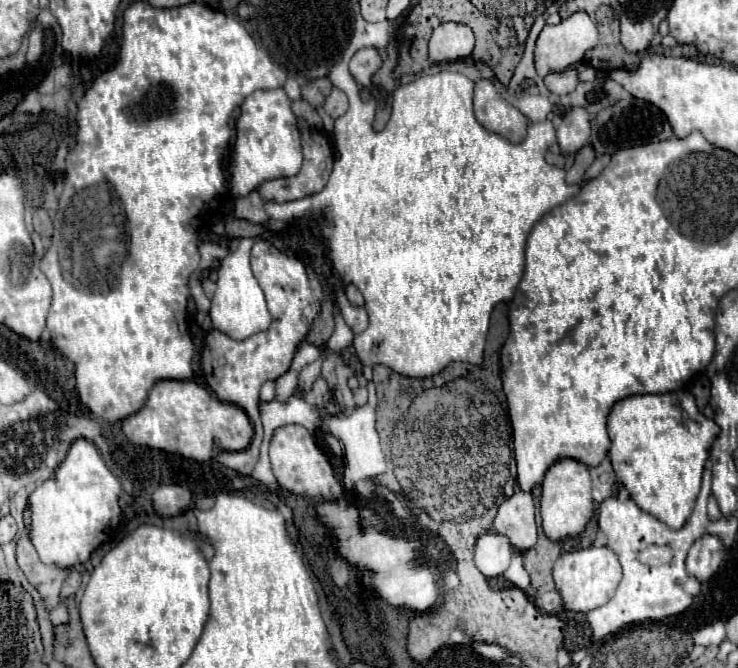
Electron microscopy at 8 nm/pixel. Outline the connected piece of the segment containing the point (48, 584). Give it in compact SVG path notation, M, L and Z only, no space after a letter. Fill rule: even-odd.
M25 510L25 532L17 544L17 562L21 566L21 570L25 572L27 580L39 590L39 594L43 596L43 602L49 608L55 608L59 604L59 592L61 592L61 584L67 578L67 574L71 570L59 570L57 566L45 566L37 554L35 548L31 546L29 538L27 538L27 510Z

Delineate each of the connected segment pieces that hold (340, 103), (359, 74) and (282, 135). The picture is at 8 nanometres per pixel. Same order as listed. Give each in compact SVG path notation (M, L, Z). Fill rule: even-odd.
M333 88L327 102L325 102L327 114L333 116L333 118L339 118L339 116L343 116L347 112L347 108L349 108L349 100L347 100L345 92L341 92L339 88Z
M371 46L371 48L363 48L363 50L359 50L359 52L351 58L351 62L349 62L349 70L351 70L353 78L357 80L357 84L361 84L361 86L369 86L373 74L381 68L381 64L383 64L383 58L381 58L379 48Z
M283 88L255 90L251 96L247 96L235 128L237 138L229 164L229 186L233 198L247 196L267 180L299 174L303 164L301 134L297 128L297 116L291 108L291 100Z

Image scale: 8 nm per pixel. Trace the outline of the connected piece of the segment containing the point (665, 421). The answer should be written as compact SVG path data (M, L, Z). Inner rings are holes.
M677 391L663 394L639 394L629 396L613 404L607 416L607 430L611 438L609 458L617 478L629 490L631 498L635 498L637 506L647 512L655 514L661 522L667 522L671 528L683 526L691 516L695 506L695 498L699 494L701 476L705 462L709 458L709 448L719 434L719 428L713 420L707 420L698 409L695 398L689 392Z

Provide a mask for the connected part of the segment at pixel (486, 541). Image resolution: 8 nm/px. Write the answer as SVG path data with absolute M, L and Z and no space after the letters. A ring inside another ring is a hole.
M489 530L477 538L475 564L487 578L493 578L507 570L513 552L515 550L507 536L499 534L497 530Z

